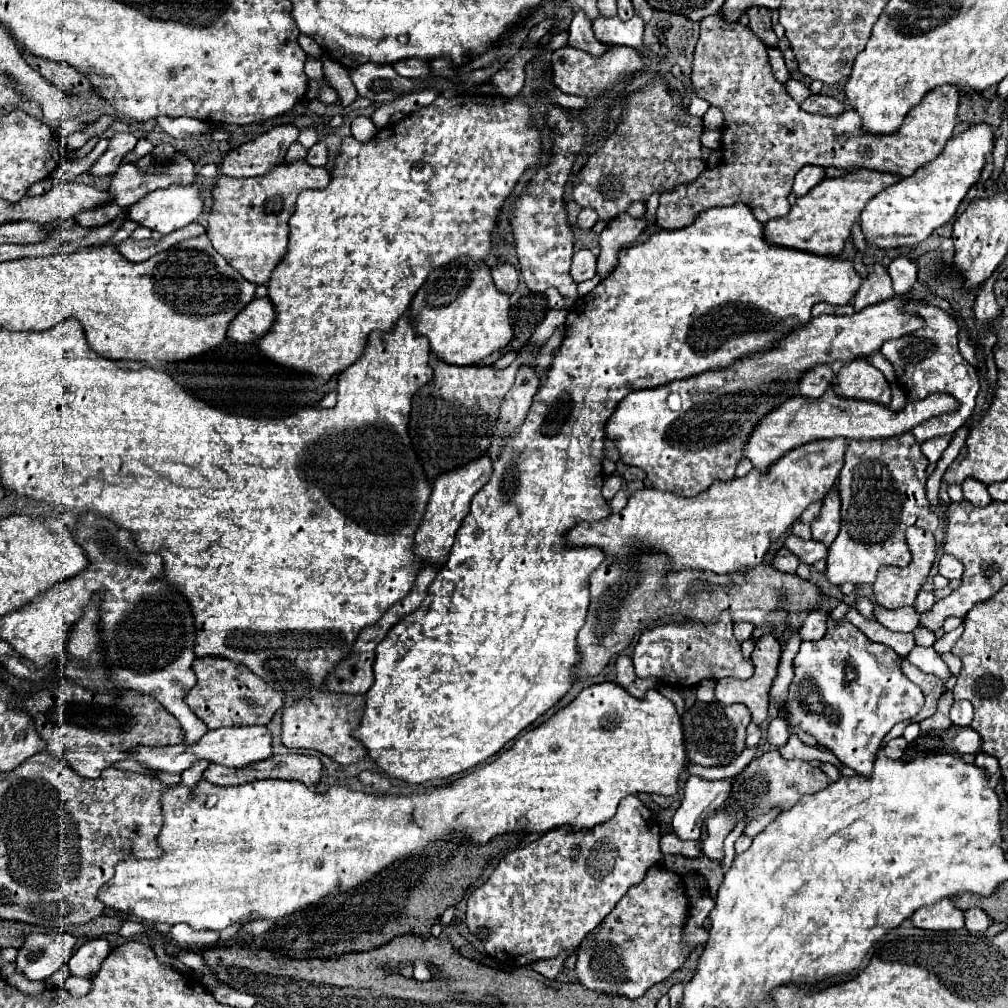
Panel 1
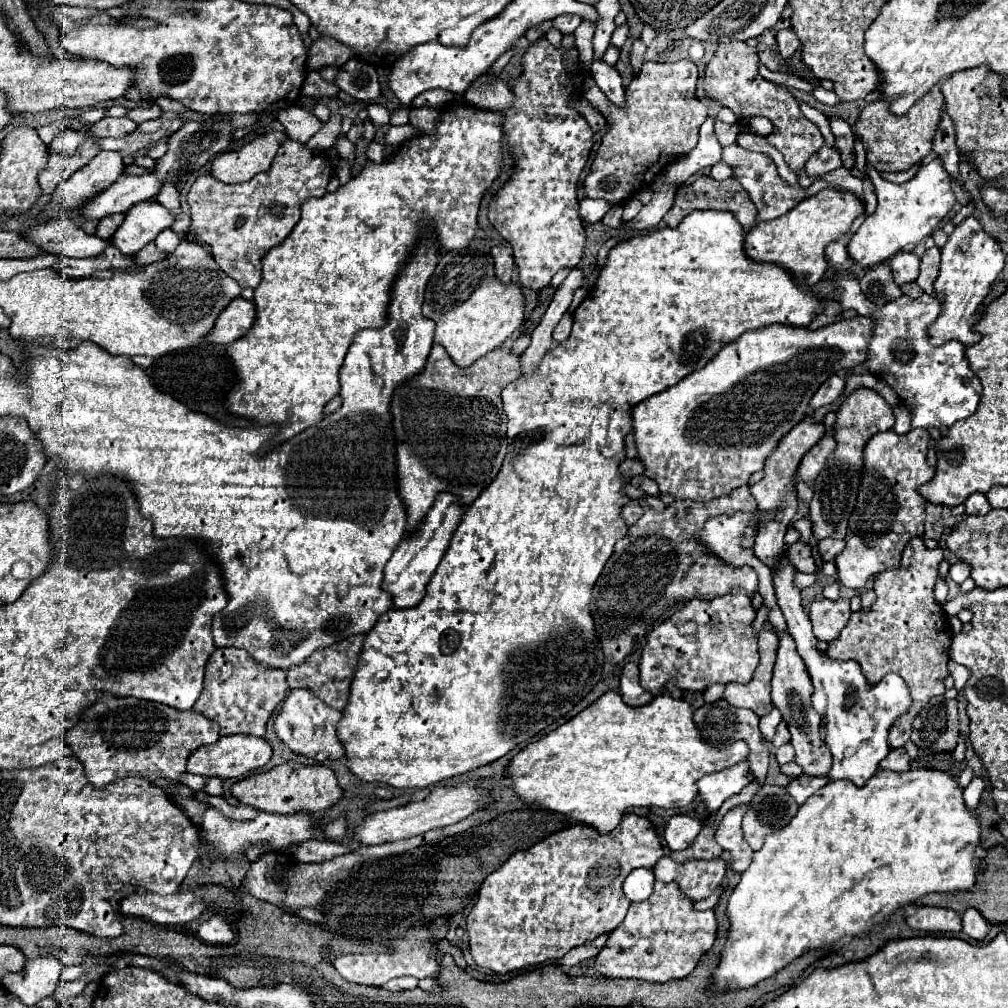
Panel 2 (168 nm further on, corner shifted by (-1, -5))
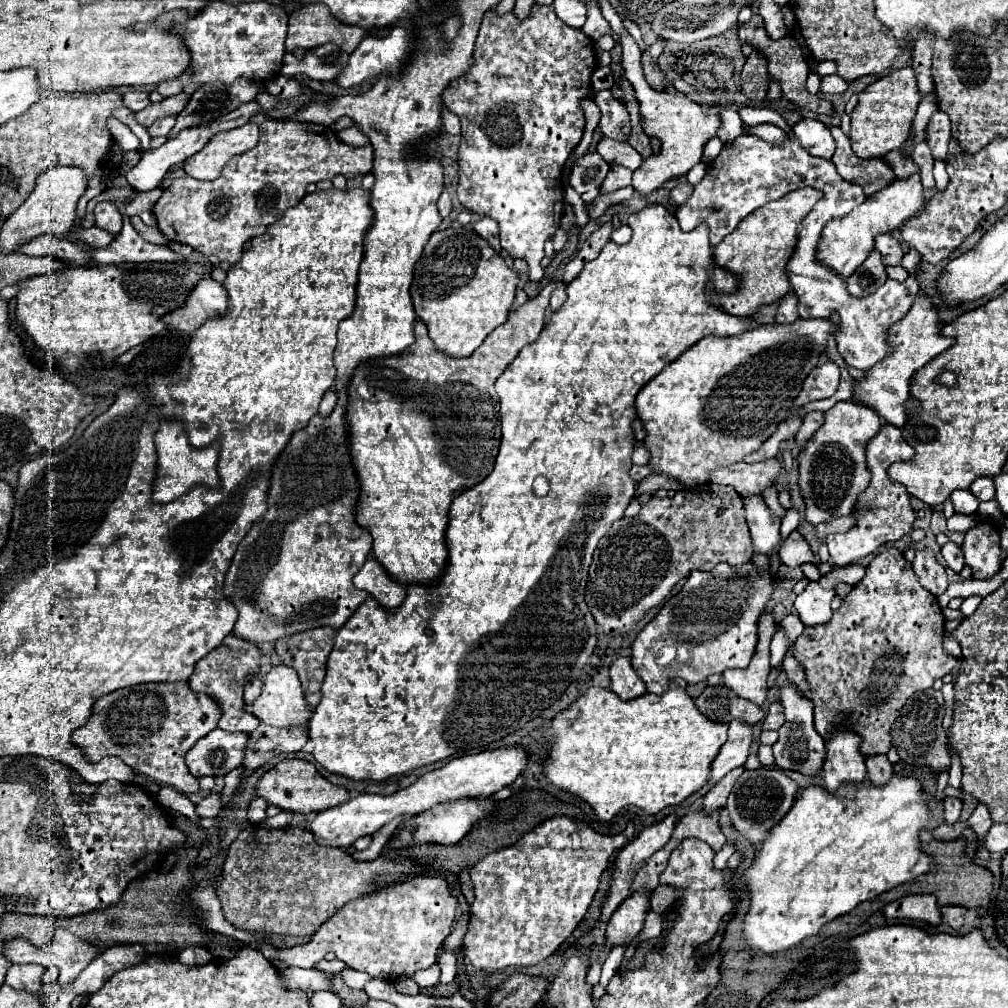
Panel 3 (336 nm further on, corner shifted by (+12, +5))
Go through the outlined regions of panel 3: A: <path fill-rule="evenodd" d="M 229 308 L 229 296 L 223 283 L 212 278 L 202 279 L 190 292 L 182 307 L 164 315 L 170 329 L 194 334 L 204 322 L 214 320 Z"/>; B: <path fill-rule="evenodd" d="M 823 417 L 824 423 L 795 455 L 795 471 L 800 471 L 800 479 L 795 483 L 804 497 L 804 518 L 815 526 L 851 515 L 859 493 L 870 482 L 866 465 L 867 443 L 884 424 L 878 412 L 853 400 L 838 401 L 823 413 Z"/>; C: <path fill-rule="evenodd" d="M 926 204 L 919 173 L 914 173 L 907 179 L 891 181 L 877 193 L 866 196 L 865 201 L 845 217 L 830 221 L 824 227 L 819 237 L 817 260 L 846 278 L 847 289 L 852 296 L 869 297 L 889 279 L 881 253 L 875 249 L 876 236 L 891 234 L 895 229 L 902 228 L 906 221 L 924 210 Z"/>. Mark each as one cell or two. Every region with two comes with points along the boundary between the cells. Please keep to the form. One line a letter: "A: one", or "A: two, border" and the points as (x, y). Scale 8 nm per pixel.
A: one
B: one
C: two, border (874, 247), (869, 255), (846, 278)

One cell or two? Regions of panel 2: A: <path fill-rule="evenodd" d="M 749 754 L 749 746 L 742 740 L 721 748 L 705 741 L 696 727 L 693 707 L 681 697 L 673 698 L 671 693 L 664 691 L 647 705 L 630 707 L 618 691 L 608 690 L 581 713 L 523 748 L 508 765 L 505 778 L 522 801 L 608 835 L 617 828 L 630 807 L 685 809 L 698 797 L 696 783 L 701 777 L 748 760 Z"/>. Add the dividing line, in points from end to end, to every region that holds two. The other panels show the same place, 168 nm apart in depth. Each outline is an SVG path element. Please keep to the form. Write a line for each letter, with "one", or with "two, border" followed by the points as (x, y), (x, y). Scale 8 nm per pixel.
A: one

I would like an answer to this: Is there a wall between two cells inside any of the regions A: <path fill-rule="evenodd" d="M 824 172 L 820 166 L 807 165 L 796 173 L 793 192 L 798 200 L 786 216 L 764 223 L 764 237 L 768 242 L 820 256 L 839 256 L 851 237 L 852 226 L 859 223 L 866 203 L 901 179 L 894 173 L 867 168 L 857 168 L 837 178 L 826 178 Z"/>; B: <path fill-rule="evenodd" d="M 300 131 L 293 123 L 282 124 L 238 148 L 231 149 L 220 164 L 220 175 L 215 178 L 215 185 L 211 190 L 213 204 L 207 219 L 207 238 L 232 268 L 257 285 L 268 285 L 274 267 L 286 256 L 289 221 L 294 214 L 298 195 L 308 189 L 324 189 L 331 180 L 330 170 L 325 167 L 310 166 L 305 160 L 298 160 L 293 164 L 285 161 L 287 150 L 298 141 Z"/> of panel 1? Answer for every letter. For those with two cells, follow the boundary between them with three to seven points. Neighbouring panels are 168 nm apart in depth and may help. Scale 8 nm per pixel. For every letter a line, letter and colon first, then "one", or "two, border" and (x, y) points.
A: two, border (824, 176), (804, 195), (798, 198)
B: two, border (284, 162), (261, 175), (233, 177), (220, 174)

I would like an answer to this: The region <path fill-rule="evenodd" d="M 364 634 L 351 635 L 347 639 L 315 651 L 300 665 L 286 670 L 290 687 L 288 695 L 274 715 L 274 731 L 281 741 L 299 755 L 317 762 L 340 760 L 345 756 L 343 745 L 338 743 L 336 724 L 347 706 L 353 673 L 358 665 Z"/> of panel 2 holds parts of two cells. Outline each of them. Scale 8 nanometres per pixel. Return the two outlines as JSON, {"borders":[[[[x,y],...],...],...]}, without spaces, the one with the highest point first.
{"borders":[[[[364,634],[351,635],[347,639],[328,645],[315,651],[300,665],[292,665],[286,670],[286,680],[290,688],[306,688],[314,691],[315,695],[322,699],[326,705],[336,711],[343,711],[347,706],[351,689],[353,673],[358,665]]],[[[290,688],[288,695],[274,715],[274,731],[281,741],[299,755],[317,762],[340,760],[345,756],[343,745],[338,743],[336,724],[341,720],[342,712],[329,707],[306,688]]]]}

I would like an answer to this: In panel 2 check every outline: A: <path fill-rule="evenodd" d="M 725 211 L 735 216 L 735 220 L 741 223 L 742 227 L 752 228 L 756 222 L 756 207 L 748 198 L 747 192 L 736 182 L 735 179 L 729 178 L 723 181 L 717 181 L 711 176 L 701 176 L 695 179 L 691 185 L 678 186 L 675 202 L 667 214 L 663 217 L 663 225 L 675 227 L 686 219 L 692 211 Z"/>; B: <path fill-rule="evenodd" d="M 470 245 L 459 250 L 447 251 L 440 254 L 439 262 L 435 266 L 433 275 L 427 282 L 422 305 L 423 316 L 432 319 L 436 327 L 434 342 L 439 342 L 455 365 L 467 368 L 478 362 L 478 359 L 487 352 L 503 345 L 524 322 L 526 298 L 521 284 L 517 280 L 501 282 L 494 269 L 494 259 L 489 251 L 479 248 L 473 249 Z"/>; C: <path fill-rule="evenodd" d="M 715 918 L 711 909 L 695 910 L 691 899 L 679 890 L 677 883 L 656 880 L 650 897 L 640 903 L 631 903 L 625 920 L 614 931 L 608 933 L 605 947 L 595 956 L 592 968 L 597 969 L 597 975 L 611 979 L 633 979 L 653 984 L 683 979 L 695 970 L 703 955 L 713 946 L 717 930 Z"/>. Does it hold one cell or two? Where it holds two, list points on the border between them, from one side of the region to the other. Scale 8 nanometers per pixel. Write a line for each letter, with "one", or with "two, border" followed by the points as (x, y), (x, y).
A: one
B: one
C: one

